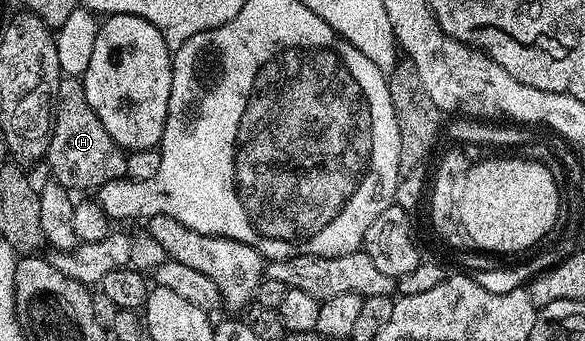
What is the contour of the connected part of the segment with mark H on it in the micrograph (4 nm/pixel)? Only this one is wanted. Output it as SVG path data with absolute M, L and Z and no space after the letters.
M61 76L46 165L52 168L51 176L72 191L95 191L101 185L119 182L127 174L128 158L125 150L116 145L114 139L110 139L110 131L106 131L98 115L94 115L86 99L83 80L79 77Z

